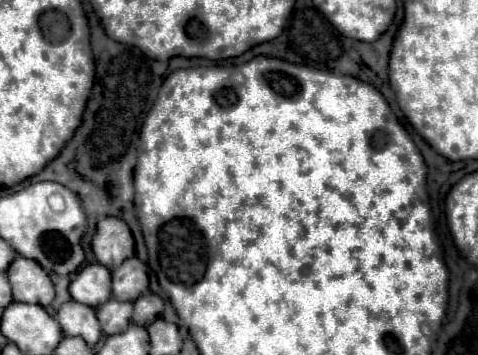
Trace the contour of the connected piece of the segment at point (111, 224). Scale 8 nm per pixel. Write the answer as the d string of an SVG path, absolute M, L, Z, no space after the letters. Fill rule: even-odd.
M107 217L97 223L91 247L97 261L109 269L119 267L125 259L135 255L135 241L129 225L117 217Z

